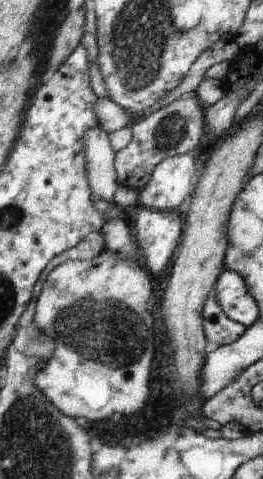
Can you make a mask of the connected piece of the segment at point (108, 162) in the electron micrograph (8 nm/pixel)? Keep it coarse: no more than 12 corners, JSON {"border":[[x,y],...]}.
{"border":[[84,134],[92,193],[113,202],[119,183],[109,134]]}

